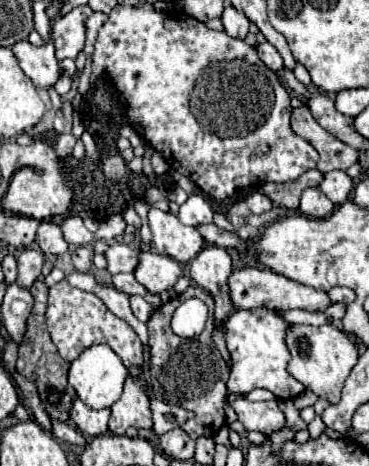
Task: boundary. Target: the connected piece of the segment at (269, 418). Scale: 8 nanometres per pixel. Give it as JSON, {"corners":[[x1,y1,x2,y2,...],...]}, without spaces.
{"corners":[[245,397,233,403,237,419,243,423,247,431,261,431,271,435,285,425,285,415,279,409,277,401,249,401]]}

